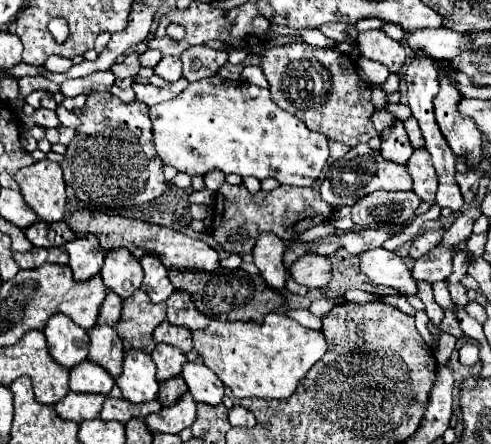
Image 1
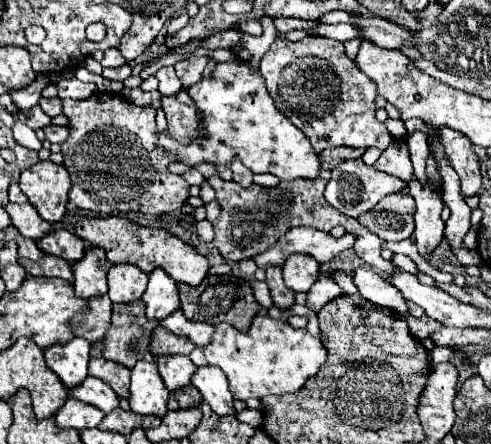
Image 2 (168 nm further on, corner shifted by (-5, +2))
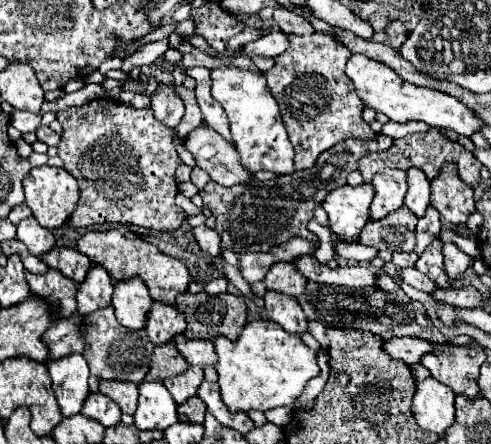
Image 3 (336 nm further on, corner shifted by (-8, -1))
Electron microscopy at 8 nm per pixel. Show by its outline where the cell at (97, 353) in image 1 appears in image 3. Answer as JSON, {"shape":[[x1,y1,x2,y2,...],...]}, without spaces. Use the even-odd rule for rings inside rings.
{"shape":[[100,381,100,393,108,395,112,401,116,401,122,409,122,413,134,415,138,405,138,385,126,383,126,381]]}

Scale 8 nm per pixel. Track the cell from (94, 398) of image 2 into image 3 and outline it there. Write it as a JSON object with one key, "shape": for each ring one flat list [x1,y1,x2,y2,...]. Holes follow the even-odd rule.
{"shape":[[90,393,88,401,84,401,82,405,82,415,100,421,104,427,112,427,120,423,122,413,110,397,104,397,102,393]]}

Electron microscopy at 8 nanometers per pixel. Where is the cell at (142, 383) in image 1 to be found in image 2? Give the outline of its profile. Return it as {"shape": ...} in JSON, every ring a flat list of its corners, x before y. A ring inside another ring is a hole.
{"shape":[[137,362,131,370,131,410,141,416,159,416,167,414,169,390,163,384,155,362]]}

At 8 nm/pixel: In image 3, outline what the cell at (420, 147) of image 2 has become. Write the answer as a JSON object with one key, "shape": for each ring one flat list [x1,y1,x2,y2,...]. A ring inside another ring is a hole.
{"shape":[[408,169,408,193,404,199,404,205,412,209,418,217,424,215,430,201,430,181,420,173,420,169]]}

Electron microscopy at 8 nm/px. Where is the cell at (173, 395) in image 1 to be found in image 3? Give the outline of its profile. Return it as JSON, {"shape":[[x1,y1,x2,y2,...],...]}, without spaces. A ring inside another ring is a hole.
{"shape":[[190,397,182,405,178,405,178,419,180,421,190,421,190,423,204,423,204,413,206,405,200,401,200,397]]}

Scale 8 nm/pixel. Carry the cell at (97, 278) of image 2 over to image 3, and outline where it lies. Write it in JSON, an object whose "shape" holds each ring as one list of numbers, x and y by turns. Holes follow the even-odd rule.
{"shape":[[92,265,88,271,88,277,78,285,78,313,88,315,96,309,108,307,112,301,112,277,108,277,108,271,104,267]]}

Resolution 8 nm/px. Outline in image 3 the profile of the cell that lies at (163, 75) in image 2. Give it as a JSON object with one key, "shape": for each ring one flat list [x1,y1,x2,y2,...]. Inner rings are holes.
{"shape":[[172,83,162,85,154,95,152,95,152,103,150,103,156,119,160,119,166,127,174,129,182,115,184,115,184,103,180,99,180,95,176,93]]}

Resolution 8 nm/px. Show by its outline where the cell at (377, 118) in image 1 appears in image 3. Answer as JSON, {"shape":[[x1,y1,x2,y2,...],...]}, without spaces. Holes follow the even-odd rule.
{"shape":[[388,121,384,127,382,127,382,133,392,137,392,139,400,139,404,135,410,135,410,133,416,133,418,131,418,125,420,123,394,123,394,121]]}

